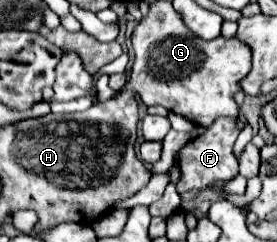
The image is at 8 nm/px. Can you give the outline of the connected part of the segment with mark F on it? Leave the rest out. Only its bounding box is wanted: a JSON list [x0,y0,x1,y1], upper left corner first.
[179,117,239,193]

